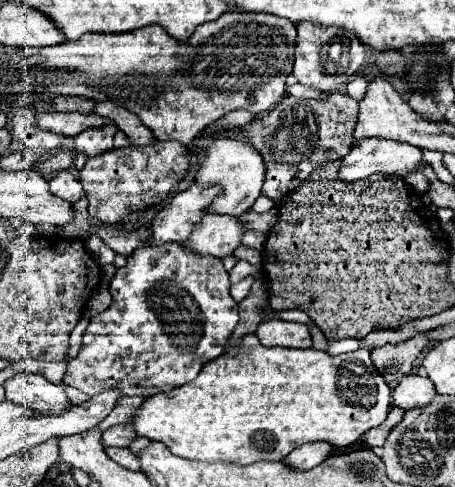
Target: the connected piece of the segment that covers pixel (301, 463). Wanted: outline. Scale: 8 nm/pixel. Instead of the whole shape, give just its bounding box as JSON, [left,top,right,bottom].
[284,443,332,471]

